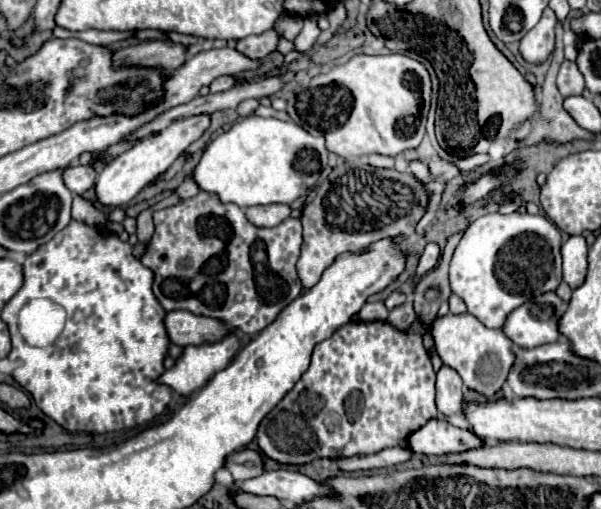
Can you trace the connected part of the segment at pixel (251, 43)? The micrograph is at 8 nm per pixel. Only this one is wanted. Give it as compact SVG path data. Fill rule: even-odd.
M268 30L264 34L260 34L260 36L248 36L244 40L238 40L236 42L236 50L240 54L244 54L246 58L262 60L264 56L274 52L276 44L278 44L278 34L274 30Z

